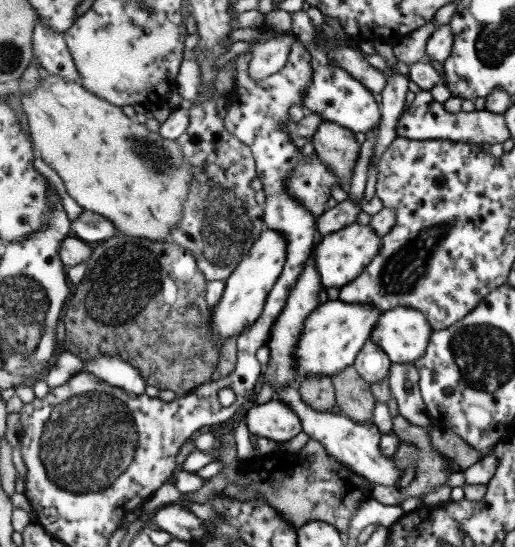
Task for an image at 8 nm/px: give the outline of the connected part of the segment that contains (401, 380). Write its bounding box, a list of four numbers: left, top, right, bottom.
[388,362,431,428]

